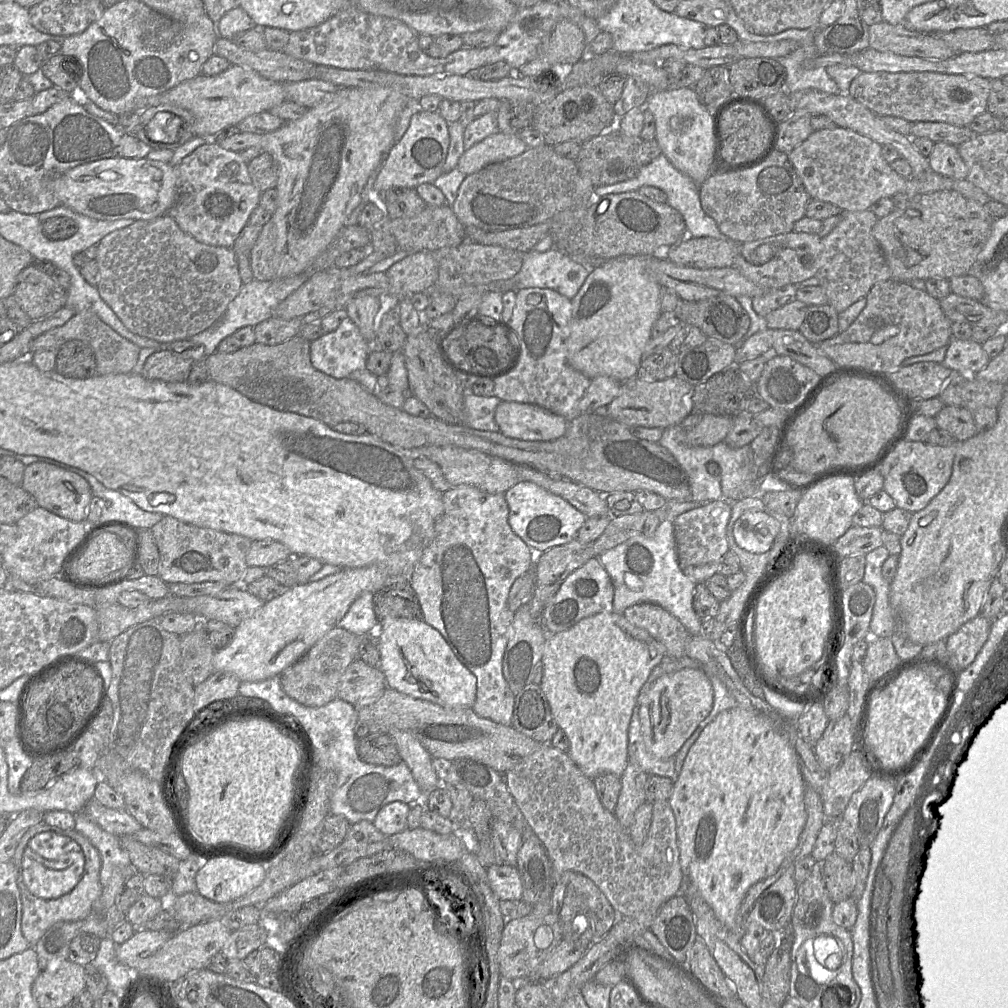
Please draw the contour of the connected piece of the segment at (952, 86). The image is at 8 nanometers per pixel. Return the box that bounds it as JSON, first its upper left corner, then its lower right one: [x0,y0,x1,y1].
[849,71,991,126]

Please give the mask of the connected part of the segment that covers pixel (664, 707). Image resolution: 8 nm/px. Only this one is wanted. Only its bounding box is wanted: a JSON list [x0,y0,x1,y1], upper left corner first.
[635,668,714,759]

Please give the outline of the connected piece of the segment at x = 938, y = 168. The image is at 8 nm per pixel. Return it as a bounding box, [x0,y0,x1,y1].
[928,142,968,180]

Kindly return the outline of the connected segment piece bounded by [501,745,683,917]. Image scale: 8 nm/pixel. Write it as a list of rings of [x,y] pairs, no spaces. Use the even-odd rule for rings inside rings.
[[[543,745],[543,747],[527,756],[506,774],[501,775],[503,779],[505,779],[508,789],[525,816],[525,819],[544,845],[547,855],[550,861],[552,861],[552,866],[559,867],[558,873],[575,871],[587,876],[600,888],[619,915],[633,917],[637,916],[640,912],[648,911],[649,909],[660,909],[665,902],[681,892],[683,887],[683,872],[680,866],[680,850],[678,846],[676,818],[669,800],[659,800],[653,803],[652,823],[648,836],[642,845],[637,846],[634,844],[629,830],[621,825],[614,813],[611,813],[602,805],[597,795],[593,780],[583,774],[580,768],[571,759],[568,752],[563,752],[551,745]]]

